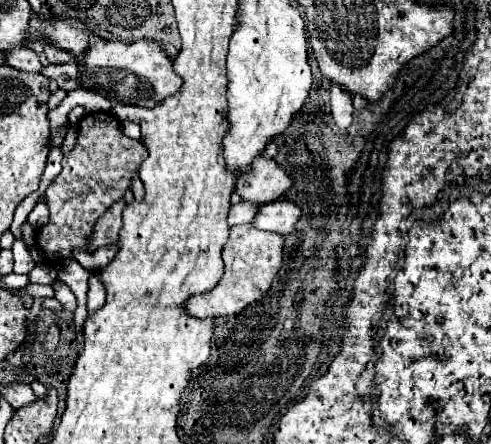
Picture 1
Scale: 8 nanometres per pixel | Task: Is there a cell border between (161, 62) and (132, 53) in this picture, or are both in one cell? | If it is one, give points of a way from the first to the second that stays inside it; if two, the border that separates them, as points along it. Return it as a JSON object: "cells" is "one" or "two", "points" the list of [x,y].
{"cells":"one","points":[[146,56]]}

